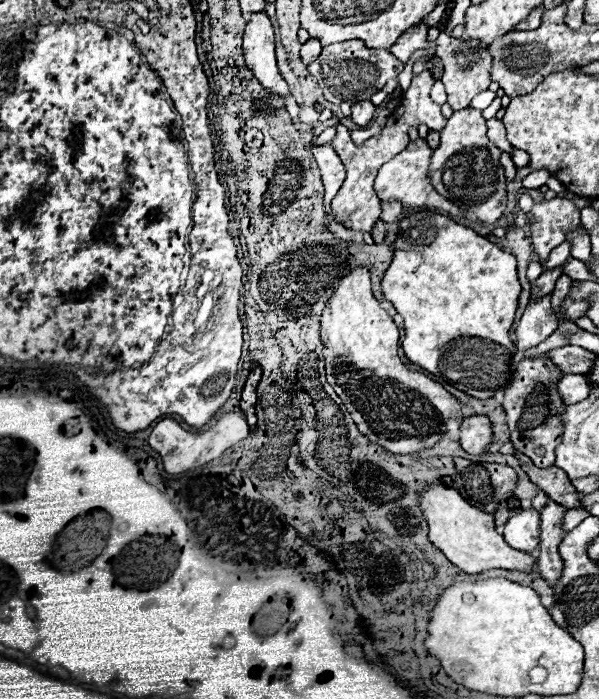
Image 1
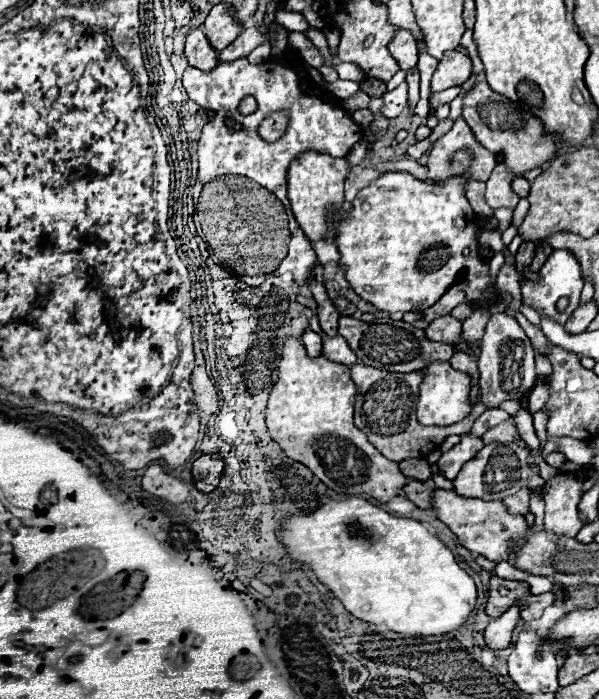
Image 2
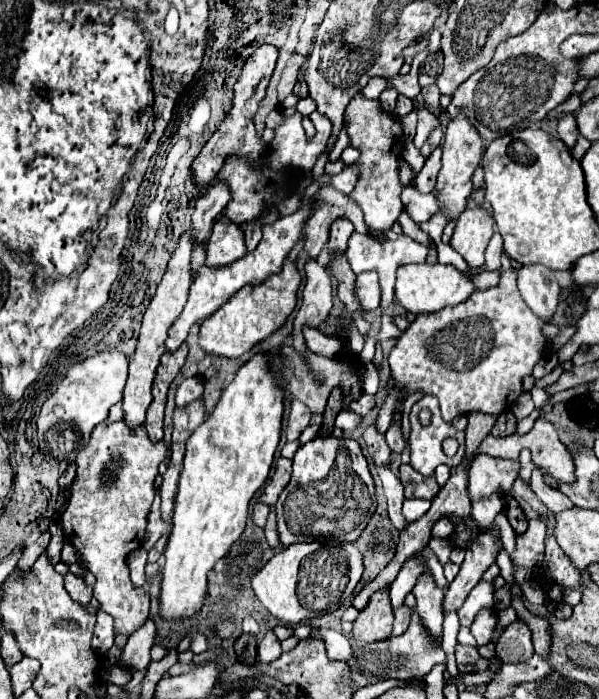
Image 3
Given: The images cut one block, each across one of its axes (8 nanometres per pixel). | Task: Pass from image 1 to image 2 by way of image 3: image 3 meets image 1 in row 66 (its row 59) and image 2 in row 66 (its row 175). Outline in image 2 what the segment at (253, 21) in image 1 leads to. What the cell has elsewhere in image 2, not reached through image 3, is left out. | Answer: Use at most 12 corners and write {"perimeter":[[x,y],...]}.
{"perimeter":[[202,30],[186,36],[186,58],[198,70],[218,66]]}

